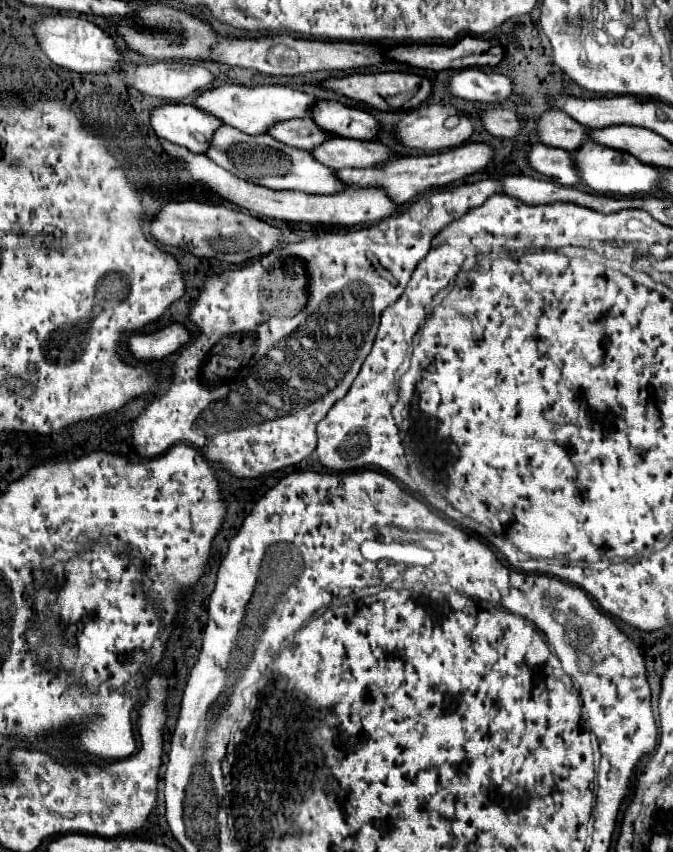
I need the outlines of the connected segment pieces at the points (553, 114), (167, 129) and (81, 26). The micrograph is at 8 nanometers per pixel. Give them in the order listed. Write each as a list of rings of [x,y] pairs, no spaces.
[[[543,111],[537,115],[537,139],[549,147],[577,151],[581,143],[589,141],[589,129],[561,111]]]
[[[167,103],[151,111],[151,129],[193,153],[205,153],[217,127],[221,127],[221,121],[185,103]]]
[[[39,17],[33,25],[33,35],[43,49],[43,53],[59,67],[77,73],[107,73],[109,69],[119,69],[125,63],[123,53],[117,49],[117,43],[109,33],[93,25],[83,17]]]

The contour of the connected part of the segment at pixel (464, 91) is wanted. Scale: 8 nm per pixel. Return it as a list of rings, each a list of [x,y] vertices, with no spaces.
[[[463,69],[447,79],[451,95],[479,103],[499,103],[513,95],[511,79],[501,73],[487,73],[483,69]]]

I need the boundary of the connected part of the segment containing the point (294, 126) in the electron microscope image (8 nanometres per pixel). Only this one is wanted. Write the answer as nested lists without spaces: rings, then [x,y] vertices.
[[[309,117],[279,121],[277,125],[273,125],[273,129],[269,129],[267,135],[271,135],[273,139],[277,139],[289,147],[305,149],[305,151],[311,151],[313,147],[321,145],[325,139],[333,137],[329,133],[323,133]]]

